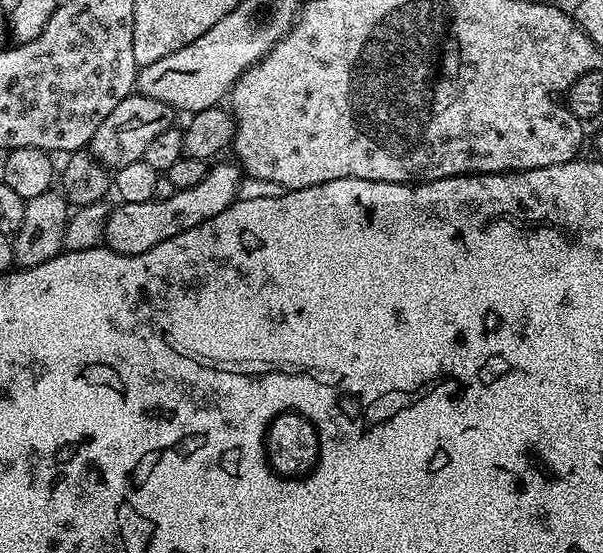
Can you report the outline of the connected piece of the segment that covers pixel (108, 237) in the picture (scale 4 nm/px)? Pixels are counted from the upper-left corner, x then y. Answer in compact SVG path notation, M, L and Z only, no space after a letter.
M218 163L207 167L204 178L200 178L196 186L177 189L172 198L119 203L118 208L111 207L106 218L105 247L120 256L139 256L144 250L152 250L152 246L160 246L160 242L168 242L168 238L176 238L176 234L184 234L184 230L192 230L192 226L200 226L200 222L220 214L220 210L238 199L238 184L244 173L237 163Z

